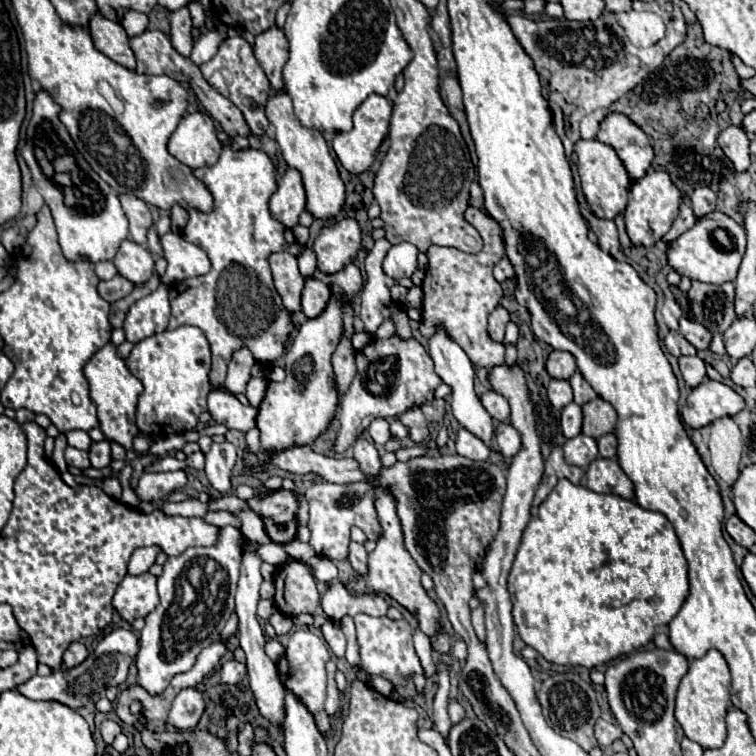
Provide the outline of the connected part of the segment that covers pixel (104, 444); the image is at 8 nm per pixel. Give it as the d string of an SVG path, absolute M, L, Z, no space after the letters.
M102 440L102 442L94 442L90 446L90 462L94 468L106 468L110 464L110 442L108 440Z

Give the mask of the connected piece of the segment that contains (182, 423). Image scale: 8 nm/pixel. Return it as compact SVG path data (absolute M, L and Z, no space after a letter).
M180 326L144 338L132 348L126 366L144 386L136 410L136 424L142 434L162 438L196 428L198 416L206 410L206 396L212 390L208 382L210 344L202 330L196 326Z

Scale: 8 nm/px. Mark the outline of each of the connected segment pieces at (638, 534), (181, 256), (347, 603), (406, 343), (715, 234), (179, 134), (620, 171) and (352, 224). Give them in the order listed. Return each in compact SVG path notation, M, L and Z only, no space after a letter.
M560 480L556 484L556 488L550 492L550 496L540 504L536 518L532 518L524 530L522 542L518 546L518 552L516 552L516 558L514 558L510 576L508 576L508 592L510 592L512 604L514 604L514 610L512 610L514 624L518 628L520 638L530 648L534 648L542 658L546 658L552 664L584 666L584 668L592 670L592 668L608 664L620 656L632 654L638 648L644 648L654 638L656 628L668 624L678 614L678 610L682 608L682 602L686 600L686 594L688 594L688 564L682 554L676 532L664 514L644 510L636 502L624 500L616 494L596 494L584 486L574 486L568 480Z
M166 232L160 236L160 244L164 250L164 258L168 260L166 274L162 276L162 282L166 286L182 282L192 276L206 274L210 270L210 260L202 248L196 244L186 242L180 234Z
M332 582L328 592L322 596L322 610L330 620L340 622L344 616L370 614L370 616L386 616L388 604L382 596L352 596L342 582Z
M396 334L390 338L376 338L368 342L360 352L356 352L356 366L358 366L358 372L350 384L350 390L340 400L340 410L336 414L336 418L340 420L340 434L334 442L336 452L344 452L350 444L354 444L354 440L368 428L368 424L374 418L394 418L398 414L404 414L408 408L432 404L434 390L438 388L438 374L434 372L434 362L416 338L404 340L404 338L398 338Z
M710 212L698 218L696 224L690 230L686 230L682 236L678 236L674 242L668 242L666 256L668 256L668 264L680 276L688 276L690 280L698 280L698 282L722 284L736 278L744 250L746 250L744 228L722 212Z
M202 112L184 116L168 140L168 152L192 170L218 162L222 144L216 138L212 118Z
M578 140L574 144L574 152L578 156L578 174L582 180L582 192L592 208L592 212L598 218L614 218L626 208L628 200L628 188L632 184L622 160L618 158L616 150L608 144L602 144L598 140Z
M342 218L340 222L322 226L312 248L318 258L318 270L336 274L356 260L362 248L362 228L356 218Z

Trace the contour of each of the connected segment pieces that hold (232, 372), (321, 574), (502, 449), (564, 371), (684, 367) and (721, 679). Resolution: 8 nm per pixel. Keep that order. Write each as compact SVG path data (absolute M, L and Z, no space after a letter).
M242 348L238 352L234 352L230 364L228 364L228 376L224 382L224 388L232 394L244 394L246 392L246 384L252 378L250 370L256 364L256 360L252 358L252 354Z
M314 556L306 563L310 566L314 577L324 583L329 583L338 576L338 568L333 561L324 556Z
M498 424L496 448L506 460L510 460L520 450L520 434L510 424Z
M554 350L546 360L546 370L556 380L570 380L572 374L578 370L578 366L576 366L574 356L570 352Z
M680 356L680 372L684 376L684 382L690 388L696 388L698 384L702 384L706 380L706 368L704 362L698 356Z
M712 648L702 658L690 662L688 674L682 678L676 694L676 720L680 722L684 734L698 742L702 748L718 748L726 740L726 722L724 716L730 702L730 672L724 656Z

